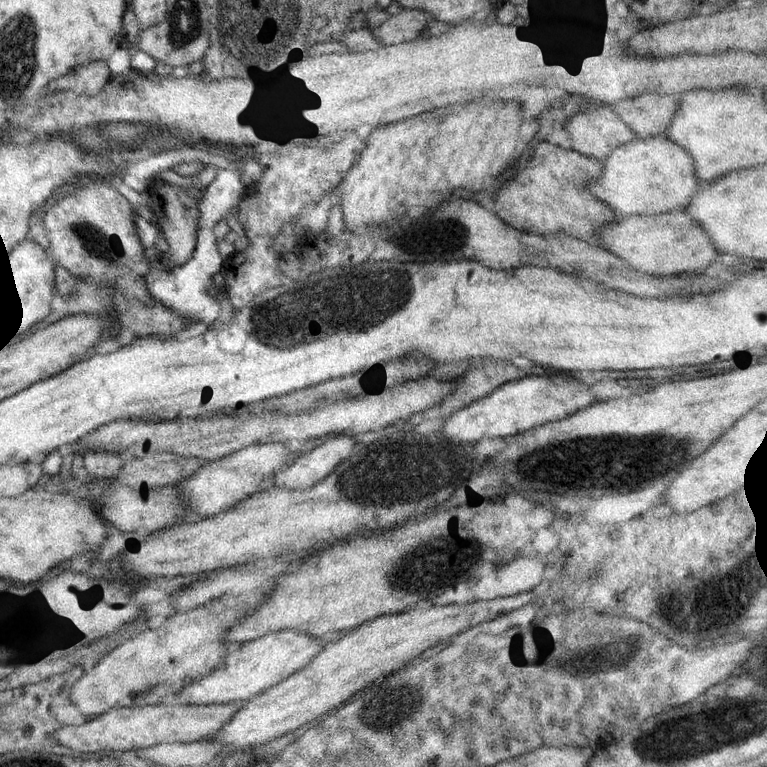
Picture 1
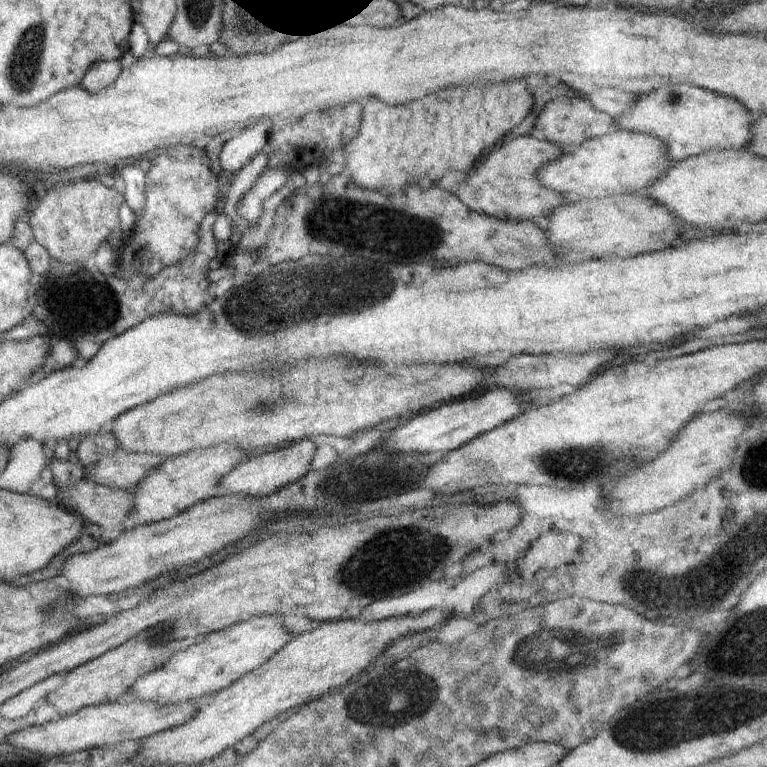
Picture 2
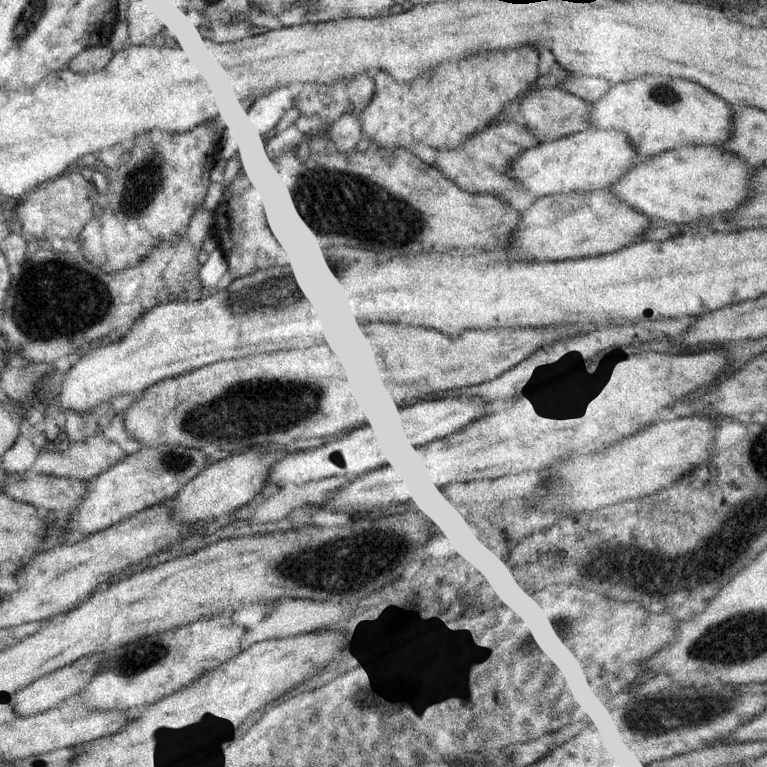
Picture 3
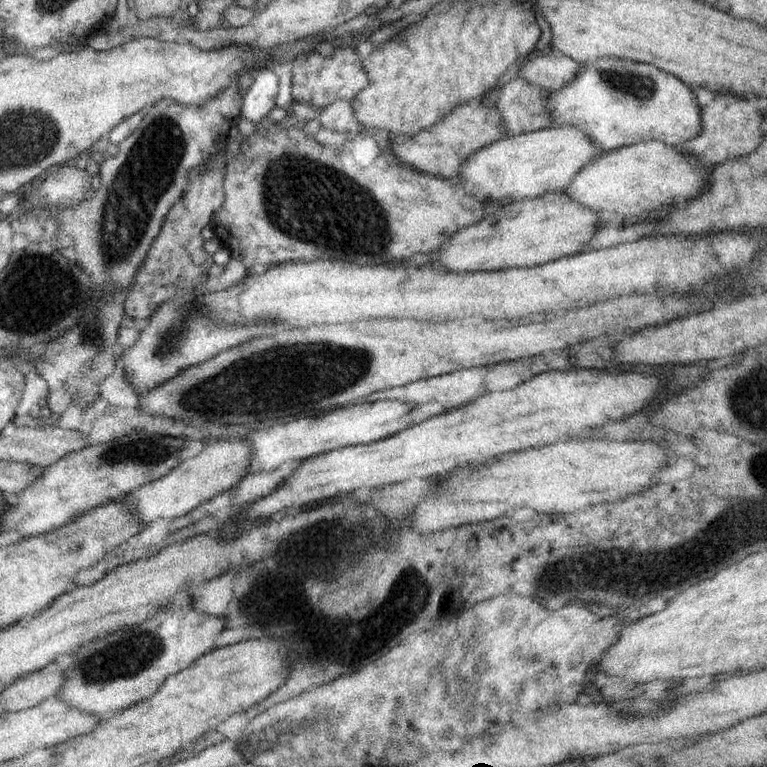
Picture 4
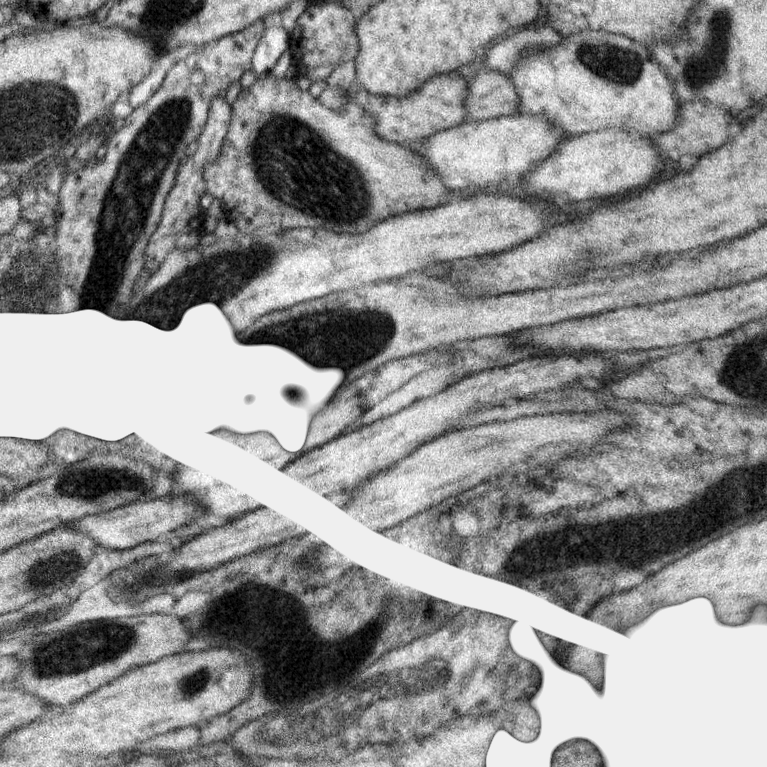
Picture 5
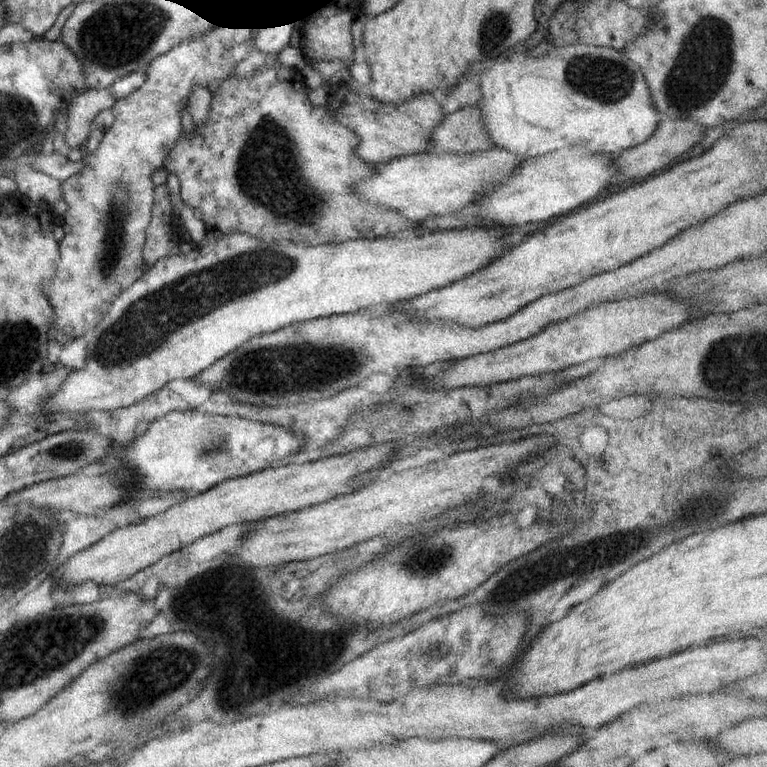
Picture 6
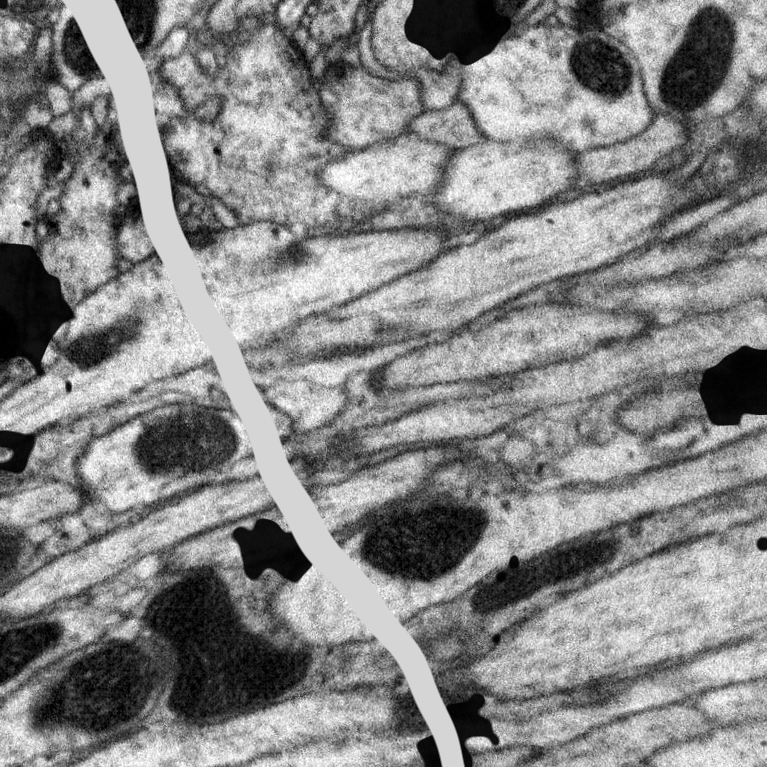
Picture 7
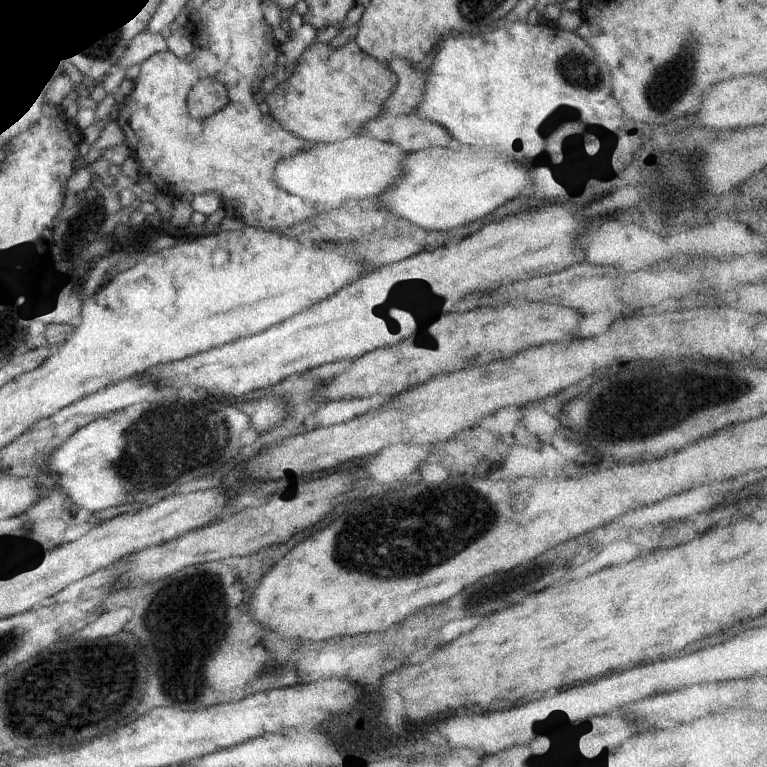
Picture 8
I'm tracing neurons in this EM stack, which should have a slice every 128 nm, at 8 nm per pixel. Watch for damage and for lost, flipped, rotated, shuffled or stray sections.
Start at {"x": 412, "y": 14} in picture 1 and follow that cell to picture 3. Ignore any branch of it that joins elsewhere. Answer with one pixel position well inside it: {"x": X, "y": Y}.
{"x": 352, "y": 0}

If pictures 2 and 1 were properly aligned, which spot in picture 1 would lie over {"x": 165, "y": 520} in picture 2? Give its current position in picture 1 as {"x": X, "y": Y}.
{"x": 165, "y": 513}

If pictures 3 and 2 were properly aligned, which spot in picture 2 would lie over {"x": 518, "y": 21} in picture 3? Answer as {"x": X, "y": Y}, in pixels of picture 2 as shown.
{"x": 511, "y": 25}

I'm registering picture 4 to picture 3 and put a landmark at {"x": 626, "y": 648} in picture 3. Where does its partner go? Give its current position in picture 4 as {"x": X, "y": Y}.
{"x": 616, "y": 650}

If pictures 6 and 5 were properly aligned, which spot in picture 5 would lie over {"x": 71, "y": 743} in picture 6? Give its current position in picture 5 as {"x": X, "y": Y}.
{"x": 73, "y": 736}

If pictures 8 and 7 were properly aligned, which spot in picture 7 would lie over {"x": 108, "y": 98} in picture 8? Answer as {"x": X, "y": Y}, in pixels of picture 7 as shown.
{"x": 89, "y": 107}

